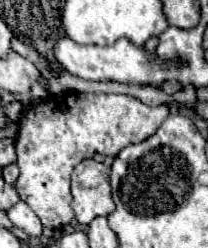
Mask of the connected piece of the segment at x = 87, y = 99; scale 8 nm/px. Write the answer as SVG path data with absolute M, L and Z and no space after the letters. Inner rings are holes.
M72 93L68 97L48 97L46 101L26 109L20 117L16 137L16 155L20 177L16 189L48 229L60 229L74 219L70 173L72 169L96 153L116 157L124 147L140 143L156 133L168 117L168 107L148 107L132 95L114 93Z

